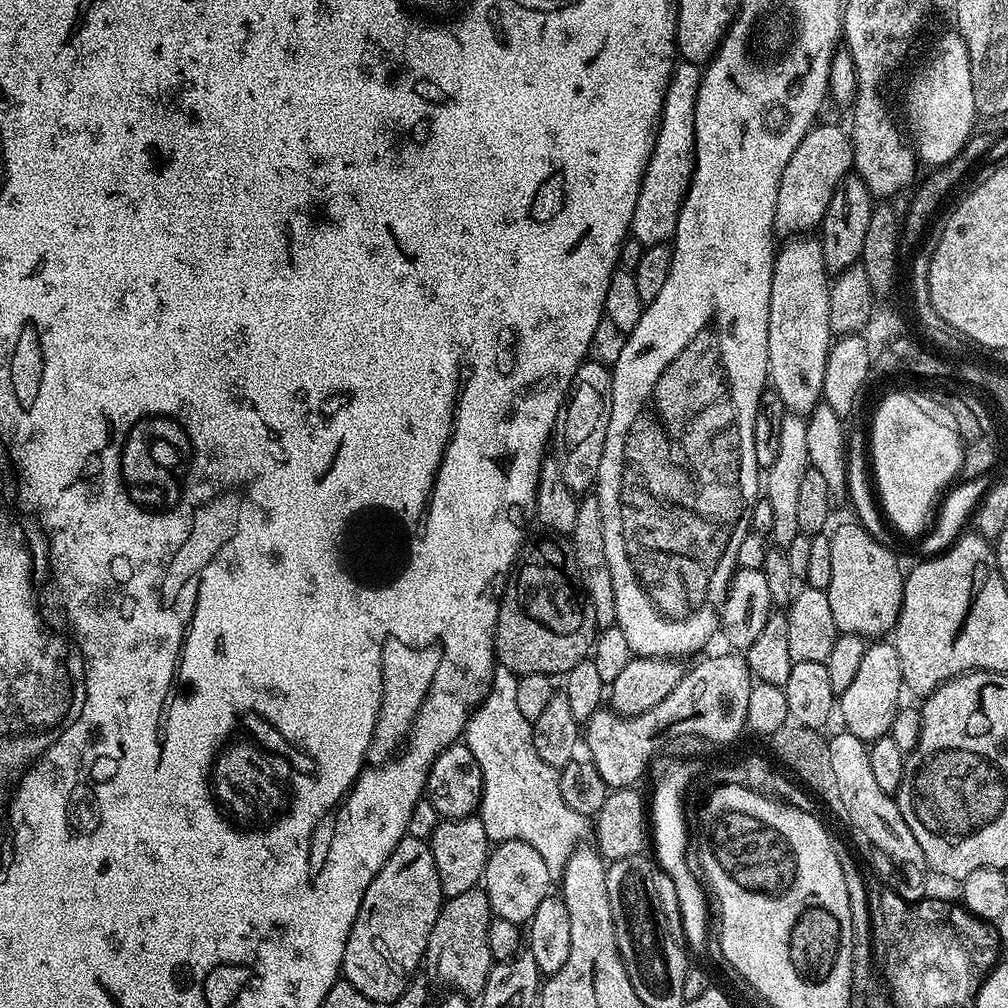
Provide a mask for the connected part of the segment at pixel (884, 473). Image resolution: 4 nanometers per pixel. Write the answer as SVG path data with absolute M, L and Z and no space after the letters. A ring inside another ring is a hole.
M892 392L876 408L870 427L870 472L878 493L878 504L887 523L904 536L923 537L933 519L934 509L946 489L959 477L964 461L965 441L960 439L951 424L943 419L935 420L912 396L904 392Z

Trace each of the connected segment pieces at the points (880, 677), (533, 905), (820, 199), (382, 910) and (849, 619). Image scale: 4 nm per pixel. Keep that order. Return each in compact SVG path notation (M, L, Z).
M872 642L865 647L854 682L850 682L850 686L846 686L846 690L838 696L838 716L844 719L843 727L865 742L888 735L896 709L902 704L900 692L904 679L898 662L898 650L895 643L880 643L884 642Z
M501 840L488 853L486 870L482 881L482 890L488 896L488 905L492 908L493 917L509 920L515 924L524 926L529 923L532 915L541 901L550 894L550 887L554 884L554 878L550 870L546 870L546 862L542 862L542 854L530 846L530 842L521 840Z
M832 124L815 125L790 156L782 178L779 179L778 198L775 199L775 231L800 234L815 229L829 208L830 198L852 168L853 150L849 133Z
M405 834L394 846L390 858L378 870L378 874L366 886L366 894L362 898L362 906L358 906L356 921L346 942L344 962L342 965L343 979L348 980L361 992L361 994L375 1002L377 1005L386 1006L390 1001L396 1000L402 990L417 975L419 966L425 959L428 950L428 939L434 930L434 922L440 913L440 905L444 903L442 886L438 882L438 866L434 866L434 854L429 841L419 840Z
M856 522L840 524L830 532L830 586L826 589L830 598L830 611L841 633L853 632L865 638L880 638L883 632L891 633L900 616L900 603L904 593L905 573L887 543L880 543L864 527Z

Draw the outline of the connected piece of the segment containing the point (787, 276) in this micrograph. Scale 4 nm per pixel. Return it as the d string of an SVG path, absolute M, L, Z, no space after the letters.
M788 238L784 245L779 245L772 262L772 281L770 282L770 314L768 315L768 380L770 381L771 391L782 398L785 409L792 414L807 414L816 409L817 404L821 403L824 395L824 379L826 378L826 358L829 350L834 343L834 333L830 330L830 306L828 305L828 286L830 283L830 273L824 267L822 258L822 246L819 239L800 240L804 238Z

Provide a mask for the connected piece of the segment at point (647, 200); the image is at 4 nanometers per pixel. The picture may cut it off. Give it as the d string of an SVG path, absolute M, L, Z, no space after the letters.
M687 62L677 63L672 70L672 77L668 83L668 93L664 95L664 105L660 111L660 122L656 130L656 139L652 141L652 153L648 159L648 165L644 171L644 177L640 180L640 193L634 206L632 215L631 235L645 246L649 244L663 244L671 241L676 233L676 219L680 213L680 204L688 193L688 181L692 178L692 167L696 161L696 135L694 135L694 106L696 95L700 85L700 64Z

